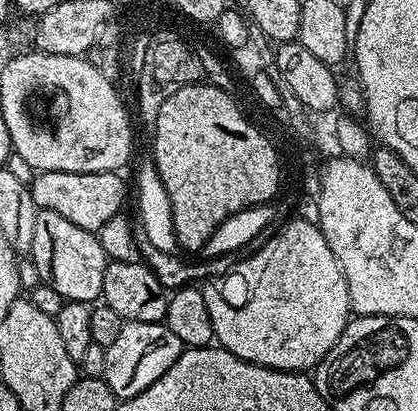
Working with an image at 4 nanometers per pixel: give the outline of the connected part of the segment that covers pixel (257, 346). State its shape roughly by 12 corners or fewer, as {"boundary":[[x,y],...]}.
{"boundary":[[291,218],[238,271],[201,284],[217,346],[309,372],[352,318],[317,222]]}

